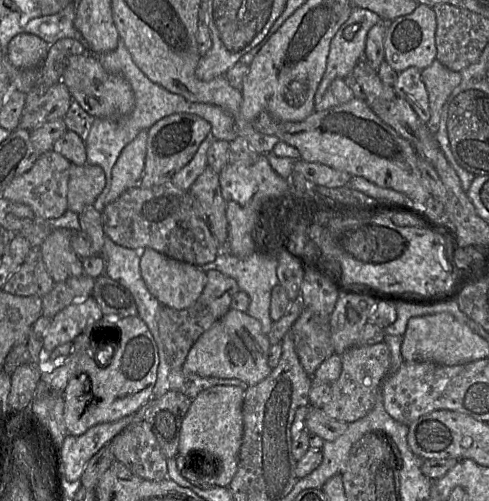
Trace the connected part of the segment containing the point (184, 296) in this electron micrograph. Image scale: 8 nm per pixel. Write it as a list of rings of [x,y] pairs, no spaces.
[[[146,248],[140,250],[140,272],[150,293],[161,305],[181,310],[192,306],[201,295],[206,281],[206,272],[198,266],[180,262],[166,255]]]

